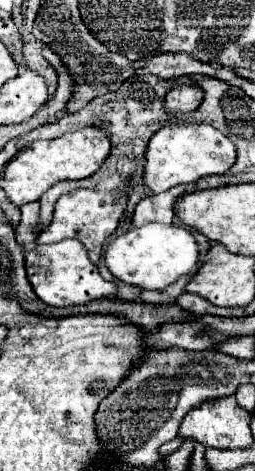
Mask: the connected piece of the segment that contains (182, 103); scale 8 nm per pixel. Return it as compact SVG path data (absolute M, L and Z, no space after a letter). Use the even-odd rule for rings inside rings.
M176 86L164 98L164 112L166 114L190 114L194 112L204 94L198 86Z

